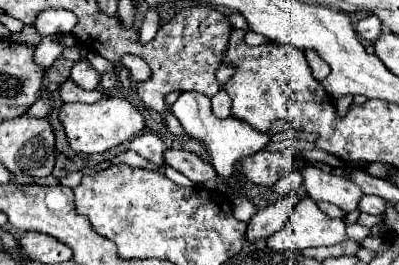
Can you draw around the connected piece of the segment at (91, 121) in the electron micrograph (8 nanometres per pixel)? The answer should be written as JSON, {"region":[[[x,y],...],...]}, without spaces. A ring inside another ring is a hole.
{"region":[[[106,97],[100,99],[100,103],[92,105],[64,103],[58,109],[58,119],[66,131],[70,147],[78,153],[104,153],[106,149],[132,139],[144,127],[144,117],[140,115],[140,111],[118,97]]]}

